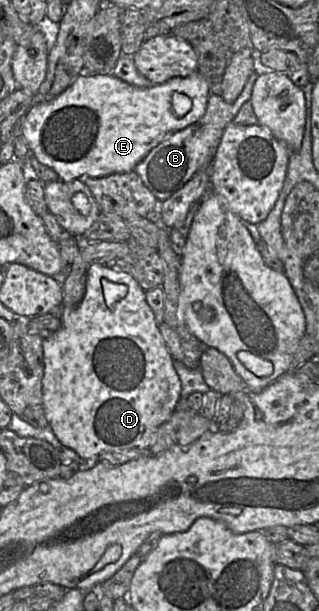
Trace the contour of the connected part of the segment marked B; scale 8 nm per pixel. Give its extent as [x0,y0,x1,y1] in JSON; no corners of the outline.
[133,71,257,202]

